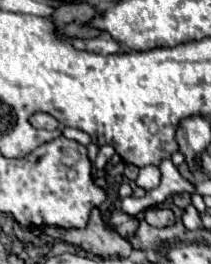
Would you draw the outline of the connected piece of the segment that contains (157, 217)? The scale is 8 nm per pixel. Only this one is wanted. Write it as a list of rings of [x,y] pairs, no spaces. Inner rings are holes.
[[[149,207],[145,209],[145,221],[153,227],[165,227],[169,223],[173,223],[175,215],[171,209],[157,209],[157,207]]]

